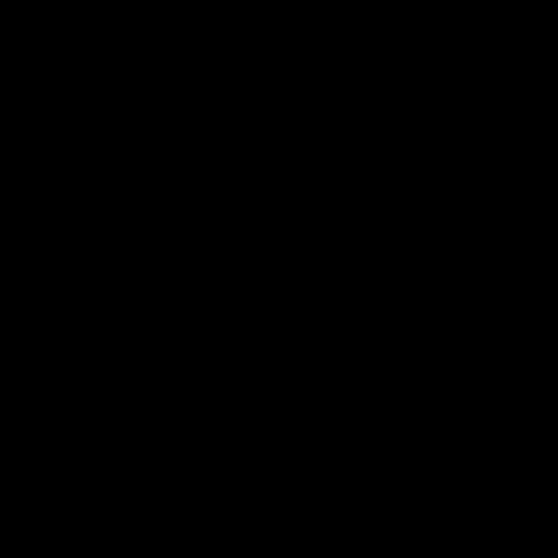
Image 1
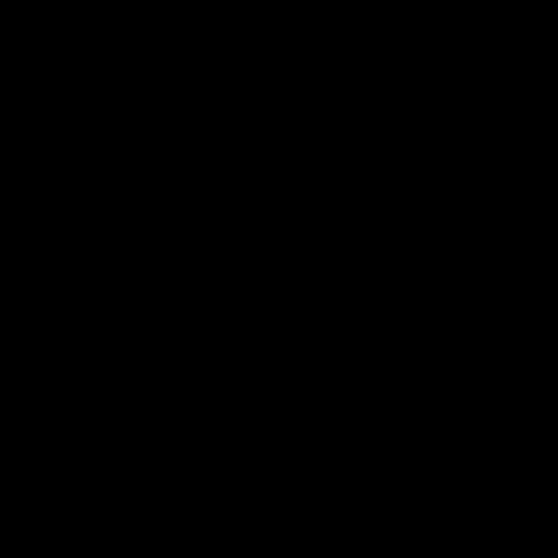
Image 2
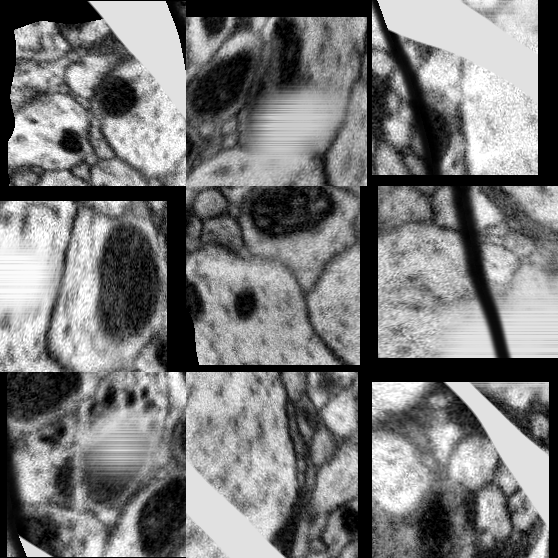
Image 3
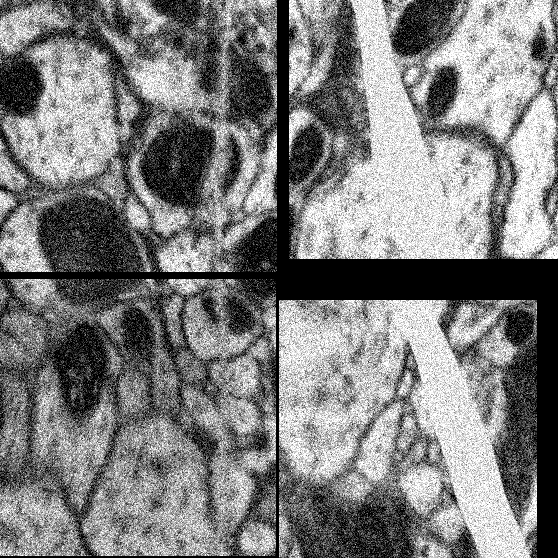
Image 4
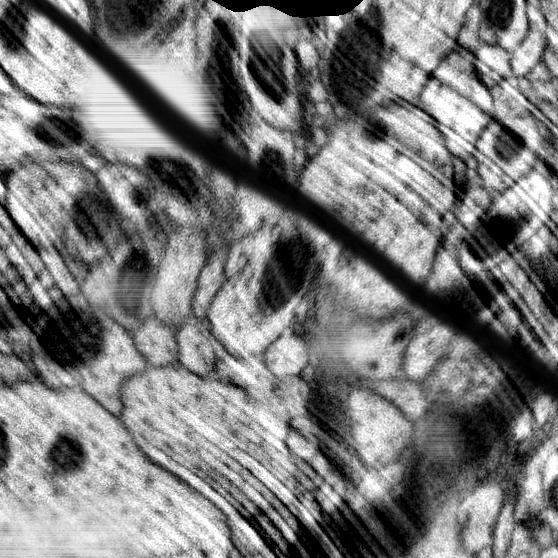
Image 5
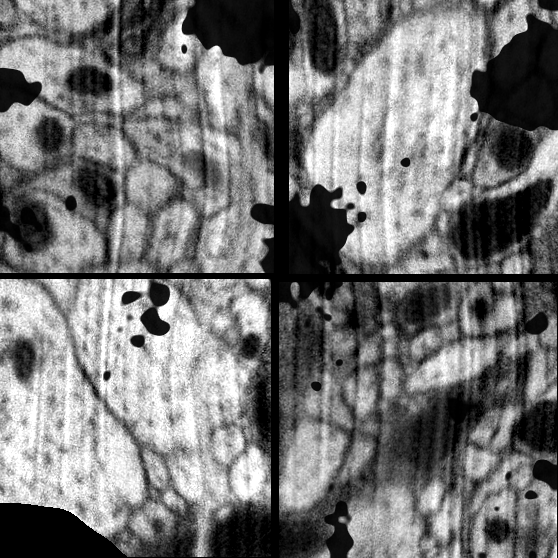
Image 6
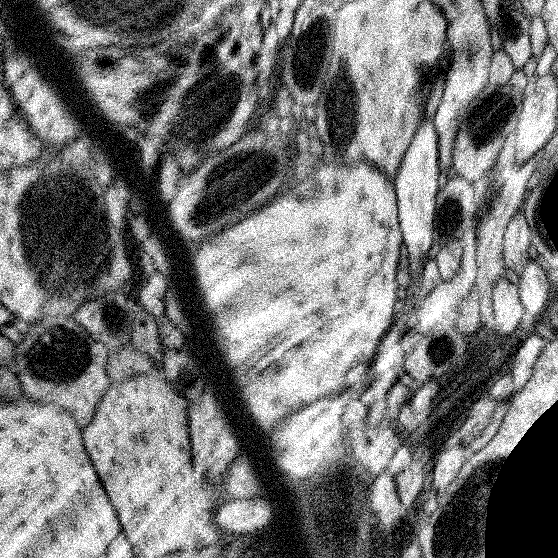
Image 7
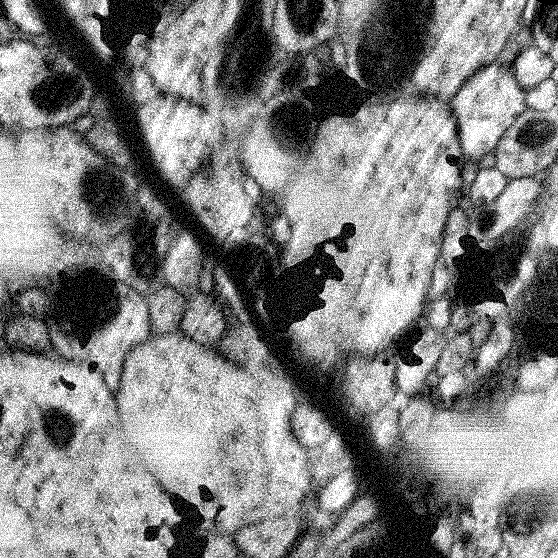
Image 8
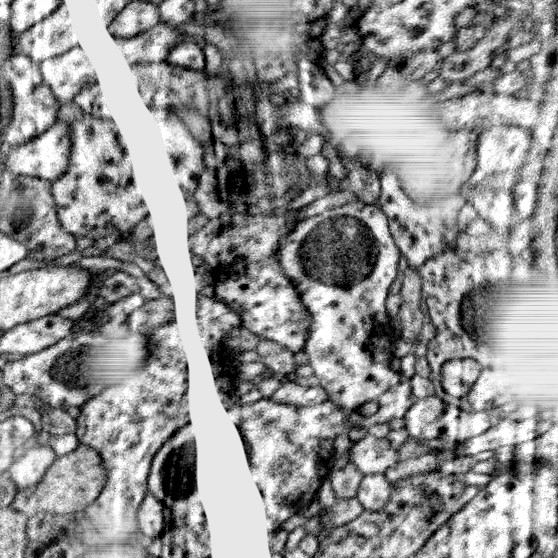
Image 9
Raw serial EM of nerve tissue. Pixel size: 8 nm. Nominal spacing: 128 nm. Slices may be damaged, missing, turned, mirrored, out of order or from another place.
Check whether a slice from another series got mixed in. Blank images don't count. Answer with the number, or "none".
9

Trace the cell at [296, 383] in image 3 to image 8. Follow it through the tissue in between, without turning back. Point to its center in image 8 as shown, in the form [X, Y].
[492, 103]

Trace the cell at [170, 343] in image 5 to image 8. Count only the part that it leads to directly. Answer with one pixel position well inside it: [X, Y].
[166, 308]

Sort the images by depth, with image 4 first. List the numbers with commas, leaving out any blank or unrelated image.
4, 7, 3, 8, 5, 6

